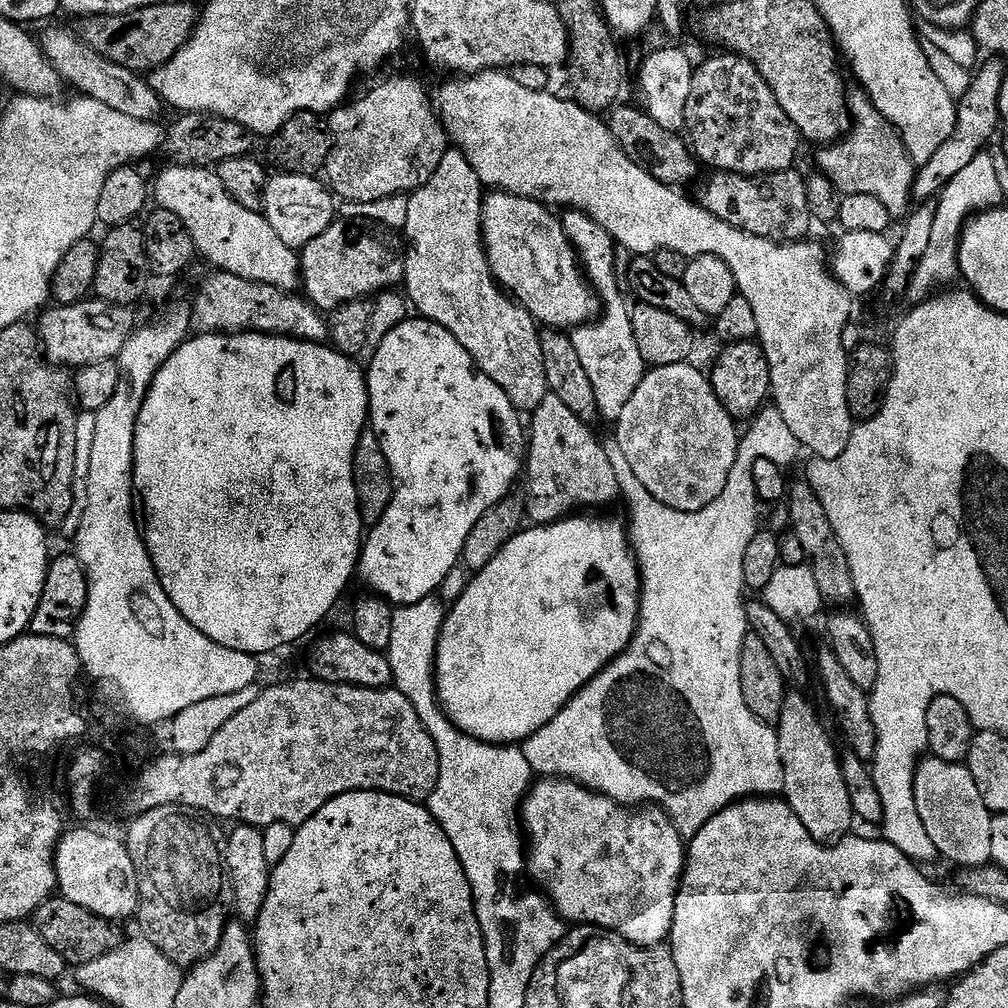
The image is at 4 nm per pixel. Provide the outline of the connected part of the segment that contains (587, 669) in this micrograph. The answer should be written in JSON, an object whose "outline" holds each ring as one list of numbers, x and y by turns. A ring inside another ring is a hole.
{"outline":[[573,514,566,520,556,520,553,524,541,524,532,529,521,531,510,542,506,542,506,546,502,546,498,558,494,558,494,562,490,562,490,566,486,566,482,571,475,573,475,575,469,579,468,585,466,586,466,594,462,594,462,598,458,598,455,604,447,609,444,625,440,631,438,650,436,651,436,695,440,697,440,704,444,707,444,712,447,716,449,716,467,736,472,736,474,739,481,740,487,744,519,745,521,742,531,738,538,730,542,730,542,726,546,726,552,721,611,660,618,658,630,646,630,642,636,633,636,628,640,624,640,569,636,567,636,557,633,556,632,546,628,542,628,529,625,521,623,519,615,520,612,516,600,515,604,514]]}

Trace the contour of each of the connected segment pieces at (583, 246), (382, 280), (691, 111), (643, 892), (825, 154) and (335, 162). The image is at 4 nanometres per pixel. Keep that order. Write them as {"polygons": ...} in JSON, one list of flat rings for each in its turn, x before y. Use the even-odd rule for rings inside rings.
{"polygons":[[[565,211,562,223,568,241,576,252,576,259,602,305,600,315,591,324,582,324,571,333,574,350,578,350,578,359,582,366,586,366,586,375,594,386,594,398,598,402,600,416,608,419,608,422,614,422,622,414,626,402,630,402,634,390,638,390,646,371,642,350,638,350,638,342,634,338,630,304,615,276,618,245,605,228,581,212]],[[337,218,299,253,302,292,321,313,331,314,351,300,366,300,395,289,404,279,403,259,388,260,376,245,377,229,368,222]],[[716,54,713,60,706,61,701,68,699,65,693,71,692,81,690,82,690,98,686,102,684,126,687,139,690,141,692,155,705,169,708,167,708,170,715,170,717,172,733,172,739,176,754,176,759,178,761,176,769,176,771,172,789,171,795,165,792,163,796,160,796,151,802,147,800,133,796,131,794,122,790,122,790,118,786,118,786,110,782,110,782,106,778,106,778,98,774,94,774,90,770,90,770,86,766,86,766,78,762,78,762,74,758,74,758,70,746,58,731,54]],[[540,778,528,789,522,805,522,832,526,837,526,872,532,875,540,885,539,891,550,901,556,910,557,916,573,925,593,924,595,928,607,928,609,932,616,932,637,946,660,946,672,935,674,922,674,902,680,889,680,877,684,874,686,859,686,840,672,825,667,812,659,806,625,806,618,801,594,792,591,788,576,783,574,780,559,778]],[[856,90,848,96,850,127,839,142,819,149,816,164,819,171,844,196,850,194,870,194,878,198,893,218,904,218,909,215,914,199,912,184,915,182,917,165,908,156,899,132,893,128,877,108,872,105,867,92]],[[392,76,382,81,373,92,366,93,357,104,352,103,345,103,330,116,332,149,322,169,329,189,341,201,358,205,387,196,411,194,422,187,450,148,450,141,444,133,444,123,440,121,433,97,430,92,428,96,423,82,412,76]]]}

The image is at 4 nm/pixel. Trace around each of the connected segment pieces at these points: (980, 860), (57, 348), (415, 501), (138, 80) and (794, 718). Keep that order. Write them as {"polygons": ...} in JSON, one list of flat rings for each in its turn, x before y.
{"polygons":[[[933,756,921,759,915,774,915,801,922,826,942,858,967,869,991,863,990,822,994,814,983,801,967,765,948,763]],[[99,298,49,307,38,316,40,347,48,363,61,370,79,370,94,362,116,360,122,346,138,327,132,312,135,311,131,307,111,304]],[[409,318,402,321,382,342,378,345,372,355,372,365,367,365,366,379,368,381,368,414,370,417,370,431,382,442,382,454,386,454,386,462,390,462,390,470,394,487,392,489,392,501,382,514,379,524,375,525,365,535,360,550,360,563,358,565,359,579,364,579,369,584,375,595,383,596,389,604,399,606,402,604,413,604,422,602,422,598,439,593,442,586,442,578,450,574,461,563,466,538,470,538,470,530,478,523,478,518,490,510,490,506,497,504,501,498,513,491,512,483,521,479,522,469,526,464,526,428,520,425,521,413,506,398,502,386,487,376,478,365,472,361,472,355,442,326,438,326,432,320,423,318]],[[50,28,41,34,40,41,44,54,50,58,61,79,76,89,74,91,79,95,88,96,91,100,109,106,110,110,129,115,130,118,142,121,157,121,160,118,164,106,151,83,139,73,120,67,117,63,94,53,71,29]],[[804,694,785,695,776,737,784,771,783,799,815,840,832,842,843,837,854,824,854,817,850,794,846,794,846,781,842,778,838,744,834,736,832,741,827,726,820,721,815,706]]]}

